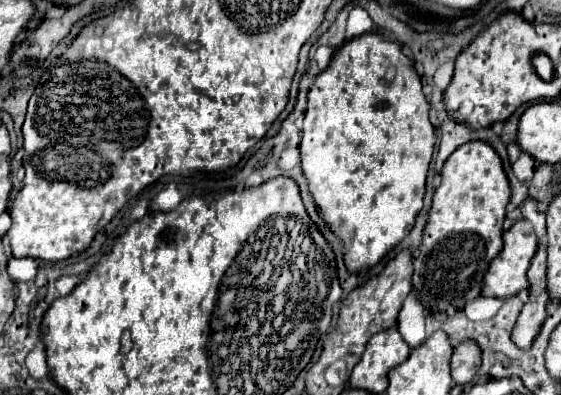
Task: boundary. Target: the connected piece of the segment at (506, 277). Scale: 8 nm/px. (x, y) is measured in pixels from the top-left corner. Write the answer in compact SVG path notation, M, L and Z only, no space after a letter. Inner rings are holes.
M517 220L507 232L503 232L503 250L497 254L497 258L491 262L487 274L483 276L483 290L481 296L495 296L495 298L511 298L517 292L525 290L529 286L527 282L527 268L531 264L531 258L537 250L537 234L533 226L527 220Z

